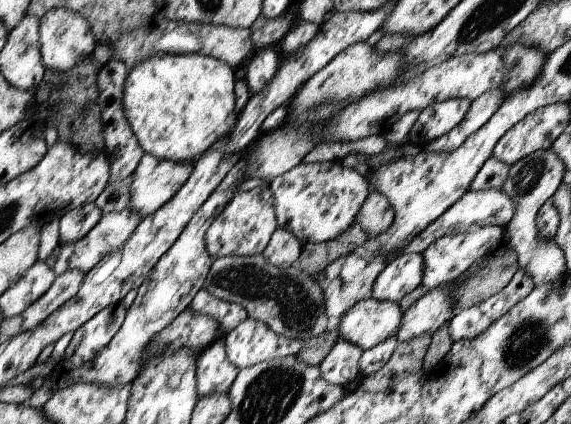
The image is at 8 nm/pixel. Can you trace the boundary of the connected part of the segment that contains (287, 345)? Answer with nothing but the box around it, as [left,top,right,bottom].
[222,316,305,370]

